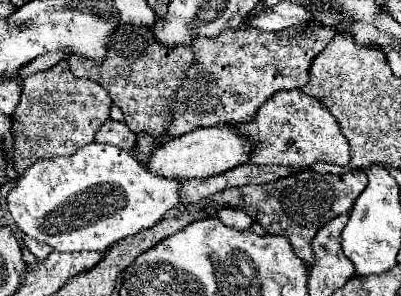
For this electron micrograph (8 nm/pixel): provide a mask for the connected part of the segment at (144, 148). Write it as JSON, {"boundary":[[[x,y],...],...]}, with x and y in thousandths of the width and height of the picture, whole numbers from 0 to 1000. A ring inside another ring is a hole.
{"boundary":[[[344,449],[344,483],[339,483],[339,503],[329,503],[329,524],[354,551],[354,557],[369,557],[374,544],[374,524],[379,510],[389,503],[389,490],[399,490],[399,470],[369,456],[369,449]]]}

